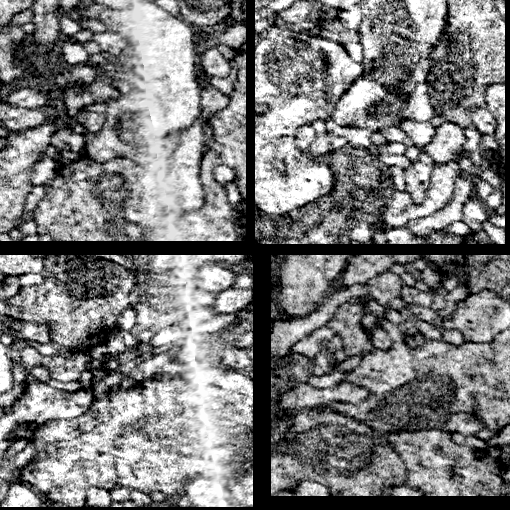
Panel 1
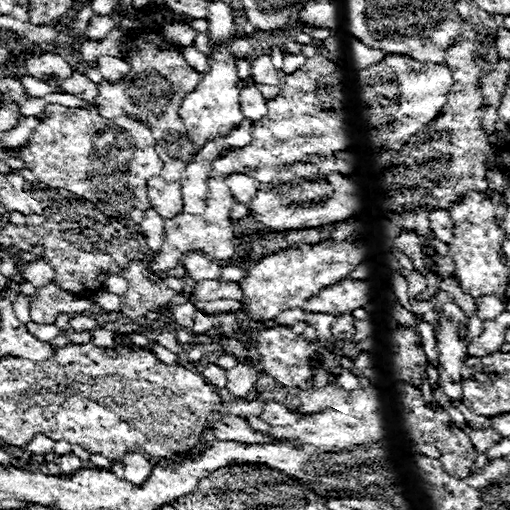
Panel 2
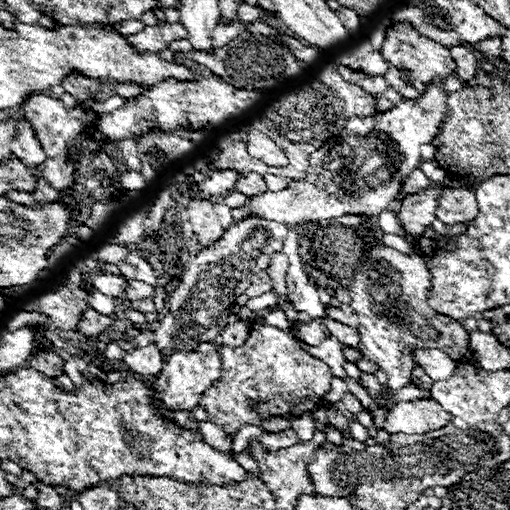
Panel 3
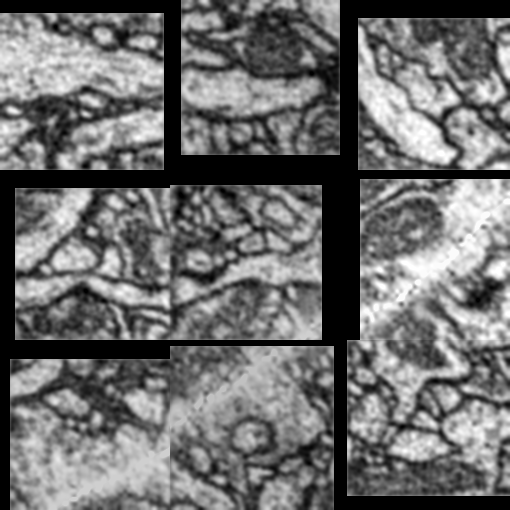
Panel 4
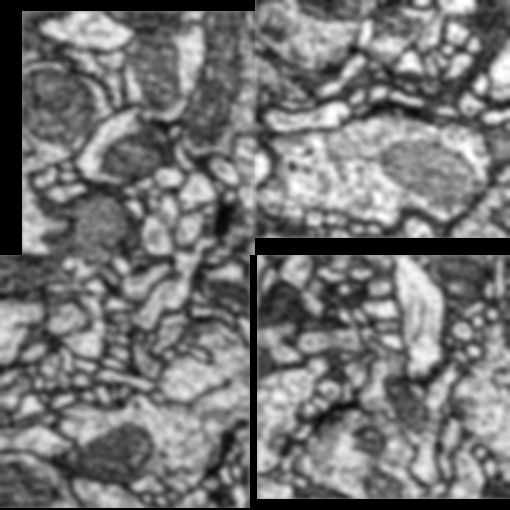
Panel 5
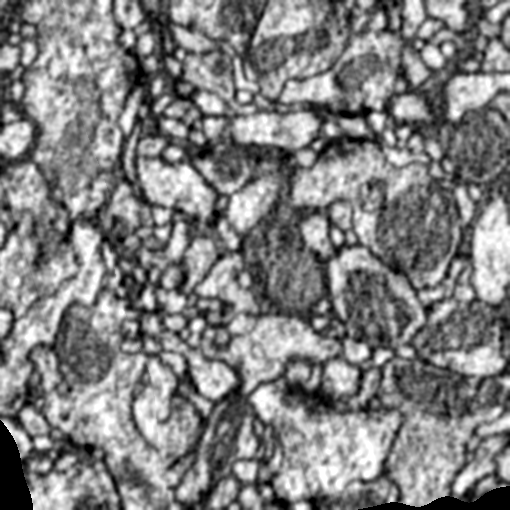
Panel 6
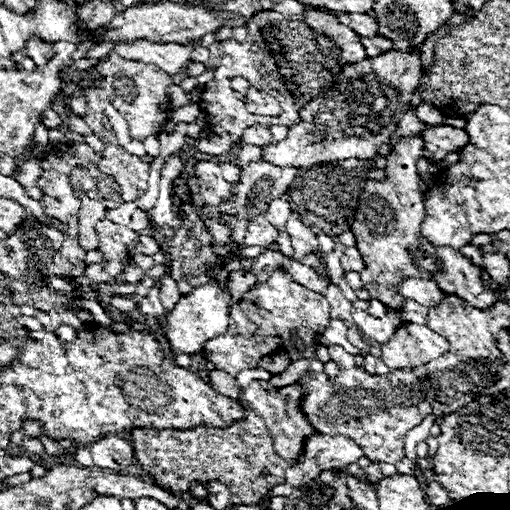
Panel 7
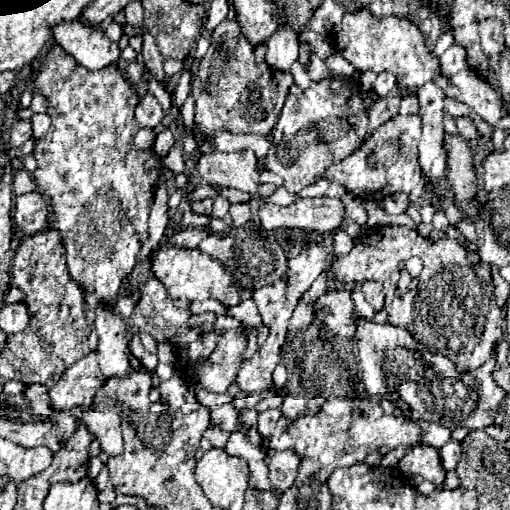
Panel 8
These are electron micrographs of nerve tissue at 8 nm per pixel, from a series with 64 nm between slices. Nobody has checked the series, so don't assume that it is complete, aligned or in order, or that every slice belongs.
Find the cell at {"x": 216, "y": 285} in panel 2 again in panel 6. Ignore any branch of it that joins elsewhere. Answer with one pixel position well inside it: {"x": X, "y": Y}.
{"x": 177, "y": 130}

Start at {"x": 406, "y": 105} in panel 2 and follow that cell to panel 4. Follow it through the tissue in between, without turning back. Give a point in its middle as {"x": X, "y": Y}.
{"x": 479, "y": 143}

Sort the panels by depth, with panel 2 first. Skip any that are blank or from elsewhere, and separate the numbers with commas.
2, 1, 5, 6, 8, 7, 3, 4

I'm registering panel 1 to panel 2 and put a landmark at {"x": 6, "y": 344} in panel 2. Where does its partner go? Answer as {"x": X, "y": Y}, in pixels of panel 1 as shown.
{"x": 38, "y": 408}

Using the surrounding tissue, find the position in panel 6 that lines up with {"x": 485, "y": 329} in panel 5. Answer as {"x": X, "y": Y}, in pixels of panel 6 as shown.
{"x": 420, "y": 168}

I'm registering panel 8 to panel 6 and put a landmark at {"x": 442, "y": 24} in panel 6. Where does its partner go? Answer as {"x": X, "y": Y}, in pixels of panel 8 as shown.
{"x": 464, "y": 103}

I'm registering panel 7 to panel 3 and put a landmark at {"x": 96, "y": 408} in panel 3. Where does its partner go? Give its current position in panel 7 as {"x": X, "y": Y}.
{"x": 101, "y": 362}

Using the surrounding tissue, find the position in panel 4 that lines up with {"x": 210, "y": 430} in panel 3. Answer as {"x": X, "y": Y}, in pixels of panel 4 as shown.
{"x": 202, "y": 456}

